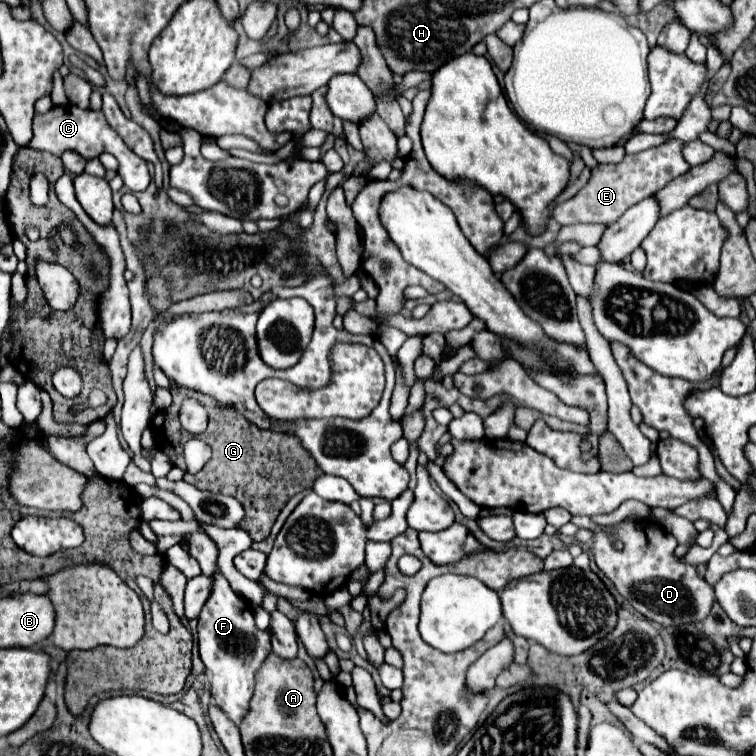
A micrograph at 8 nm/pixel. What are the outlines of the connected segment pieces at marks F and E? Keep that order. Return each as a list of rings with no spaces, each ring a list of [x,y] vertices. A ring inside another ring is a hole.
[[[220,570],[212,574],[212,592],[198,618],[198,646],[200,658],[210,678],[214,704],[234,724],[240,724],[240,720],[248,714],[252,688],[256,684],[254,676],[260,670],[260,664],[264,664],[264,660],[268,658],[268,652],[272,652],[272,646],[270,632],[256,628],[250,604],[230,588]]]
[[[680,140],[664,142],[656,148],[638,152],[638,154],[626,154],[620,164],[600,164],[592,170],[592,176],[574,198],[558,204],[552,212],[552,218],[558,224],[612,224],[622,216],[630,206],[642,202],[644,198],[656,194],[664,184],[674,180],[676,176],[682,176],[690,170],[690,164],[682,156],[682,144]]]

